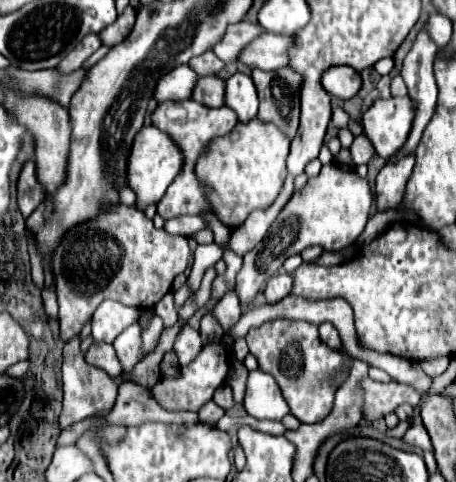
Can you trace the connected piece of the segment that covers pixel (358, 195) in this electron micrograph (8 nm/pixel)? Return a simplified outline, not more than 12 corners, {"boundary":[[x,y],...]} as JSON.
{"boundary":[[338,163],[292,195],[236,277],[242,309],[290,255],[356,243],[374,197]]}

